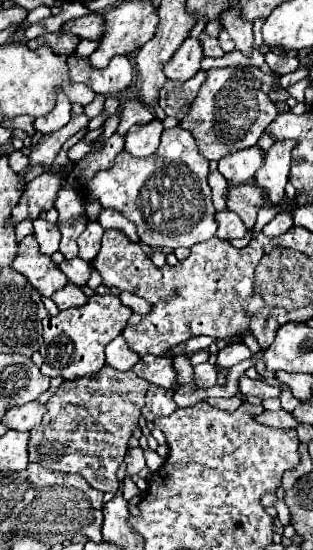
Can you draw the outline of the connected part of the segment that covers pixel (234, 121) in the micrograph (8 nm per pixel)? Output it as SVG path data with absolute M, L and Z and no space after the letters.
M224 67L208 71L208 79L200 87L200 93L194 103L190 105L188 115L180 121L180 127L188 129L194 135L198 151L208 161L220 161L224 155L254 147L266 125L276 115L276 105L260 89L256 77L234 67Z

